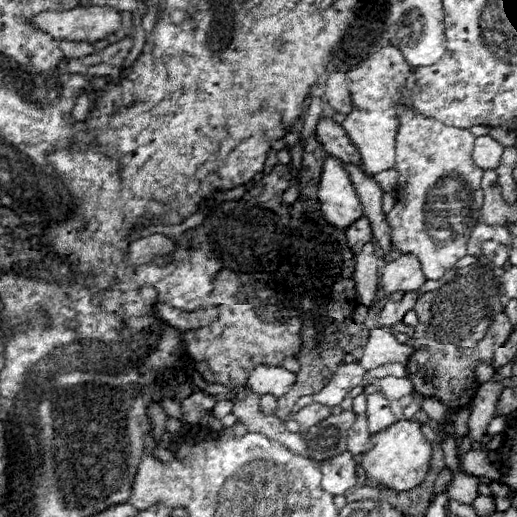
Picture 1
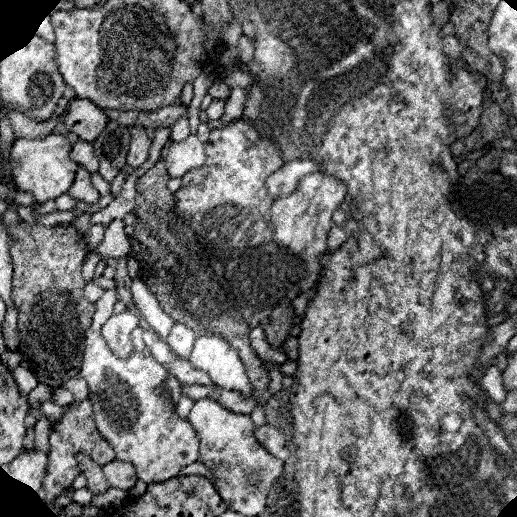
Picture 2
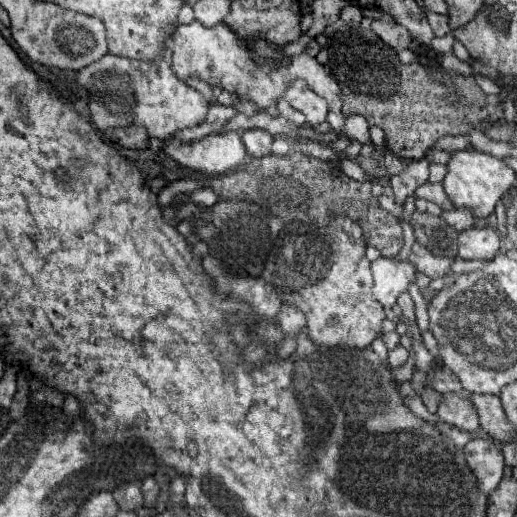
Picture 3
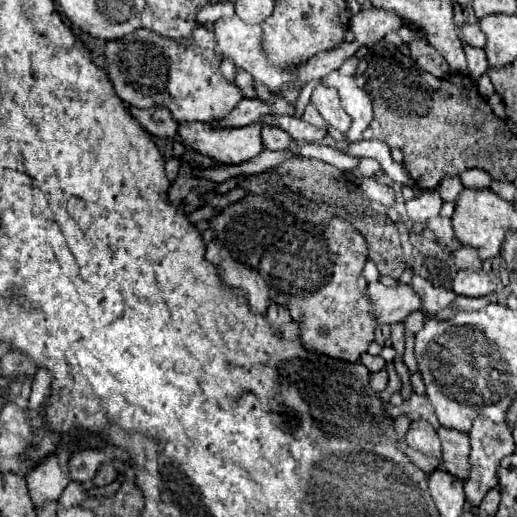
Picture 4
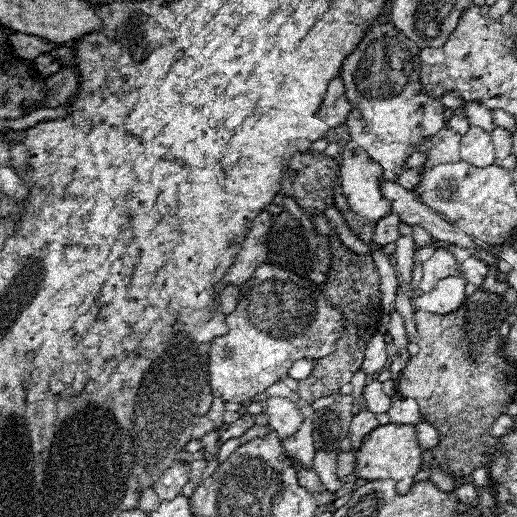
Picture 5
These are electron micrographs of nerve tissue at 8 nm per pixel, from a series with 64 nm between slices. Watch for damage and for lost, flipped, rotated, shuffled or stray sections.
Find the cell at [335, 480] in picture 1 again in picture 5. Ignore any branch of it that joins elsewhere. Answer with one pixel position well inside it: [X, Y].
[324, 465]

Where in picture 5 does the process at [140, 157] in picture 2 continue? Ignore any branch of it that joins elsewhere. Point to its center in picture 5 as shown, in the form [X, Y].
[299, 446]

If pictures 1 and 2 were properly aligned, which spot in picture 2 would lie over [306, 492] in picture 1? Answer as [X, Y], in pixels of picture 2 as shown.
[101, 84]

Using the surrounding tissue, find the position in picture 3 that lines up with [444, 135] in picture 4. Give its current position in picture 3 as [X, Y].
[419, 104]

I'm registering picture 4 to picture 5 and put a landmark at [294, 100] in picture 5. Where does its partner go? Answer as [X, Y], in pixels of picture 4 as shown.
[136, 158]

